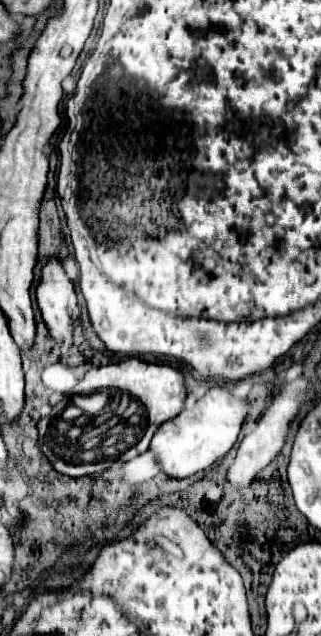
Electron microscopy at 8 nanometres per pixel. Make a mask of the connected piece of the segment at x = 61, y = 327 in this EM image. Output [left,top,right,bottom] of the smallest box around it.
[35,256,79,342]

